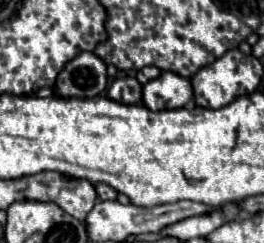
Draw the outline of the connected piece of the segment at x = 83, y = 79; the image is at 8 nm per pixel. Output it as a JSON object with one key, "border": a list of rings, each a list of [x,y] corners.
{"border":[[[94,52],[78,54],[56,80],[56,94],[64,98],[92,98],[106,90],[106,64]]]}

